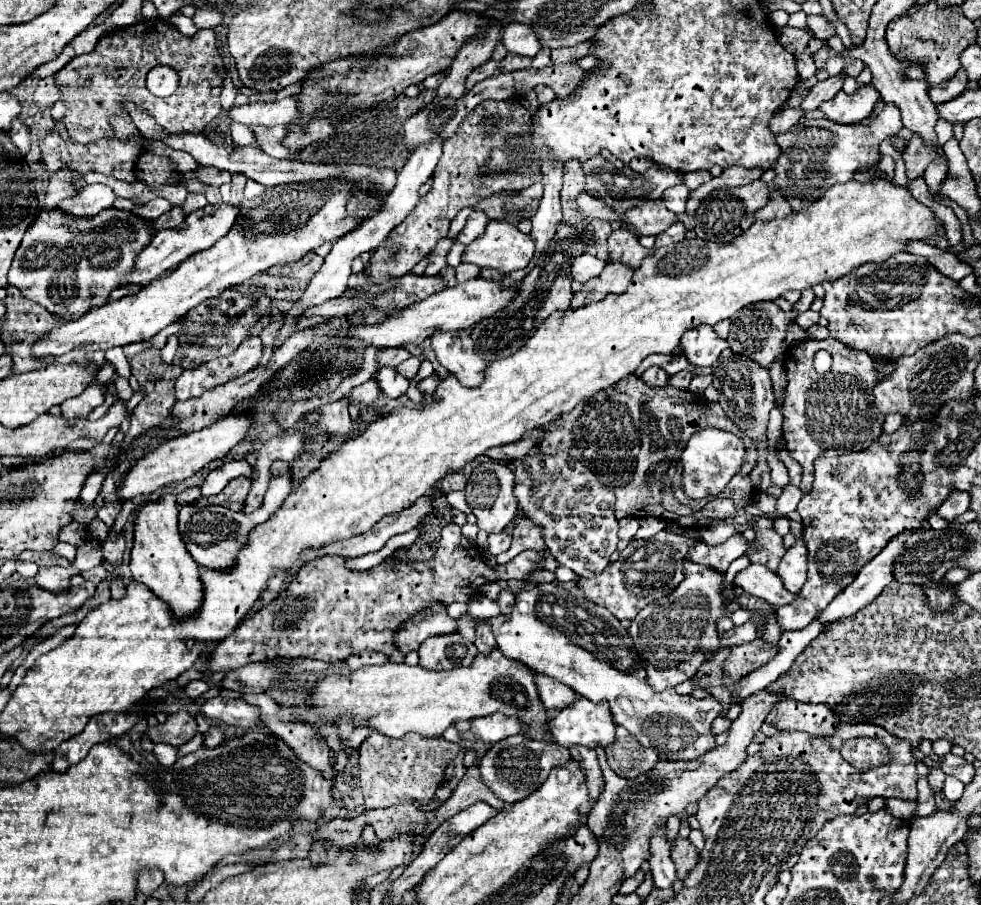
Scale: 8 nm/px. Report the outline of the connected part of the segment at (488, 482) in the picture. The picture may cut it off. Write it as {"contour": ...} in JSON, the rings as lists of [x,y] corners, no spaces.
{"contour":[[[496,460],[478,464],[472,470],[466,484],[466,502],[478,518],[476,522],[478,528],[486,530],[488,534],[502,532],[518,512],[518,500],[514,498],[514,470],[510,470],[508,464],[496,462]]]}

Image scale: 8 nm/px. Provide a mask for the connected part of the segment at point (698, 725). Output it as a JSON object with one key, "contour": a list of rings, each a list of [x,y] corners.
{"contour":[[[538,584],[530,590],[522,590],[516,594],[516,604],[512,614],[490,618],[490,624],[494,628],[496,646],[502,650],[506,658],[514,658],[530,666],[538,674],[546,674],[572,690],[576,690],[580,696],[600,702],[608,700],[610,710],[614,714],[614,722],[618,726],[624,726],[638,738],[638,742],[646,748],[652,748],[662,760],[696,760],[704,752],[708,752],[712,746],[716,746],[716,736],[712,734],[712,718],[716,718],[722,712],[722,706],[716,698],[692,698],[682,696],[674,688],[666,688],[664,692],[654,692],[652,686],[646,684],[646,670],[640,664],[638,656],[632,656],[632,638],[628,630],[620,624],[618,618],[614,618],[606,608],[596,606],[594,602],[588,602],[580,590],[564,590],[558,584]]]}

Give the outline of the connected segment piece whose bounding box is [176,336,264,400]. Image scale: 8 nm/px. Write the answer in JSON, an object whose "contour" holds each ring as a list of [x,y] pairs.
{"contour":[[[250,336],[230,356],[214,358],[198,366],[196,370],[184,370],[176,380],[176,398],[188,400],[200,396],[204,390],[226,384],[228,380],[246,374],[248,370],[258,366],[262,352],[264,346],[260,336]]]}

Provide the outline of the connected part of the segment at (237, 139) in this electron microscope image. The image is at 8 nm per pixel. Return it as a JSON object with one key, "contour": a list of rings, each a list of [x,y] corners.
{"contour":[[[236,122],[232,123],[230,126],[230,134],[233,141],[238,146],[246,146],[248,144],[251,144],[255,147],[258,147],[254,134],[247,126],[243,124]]]}

